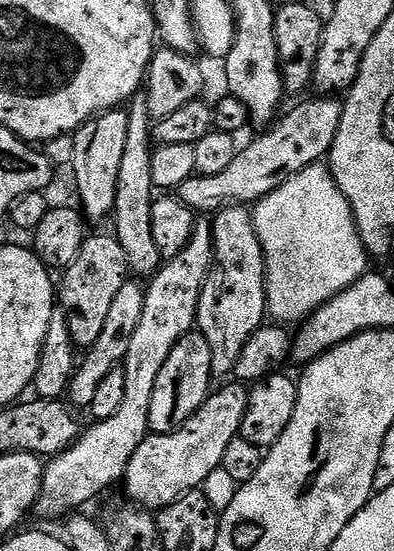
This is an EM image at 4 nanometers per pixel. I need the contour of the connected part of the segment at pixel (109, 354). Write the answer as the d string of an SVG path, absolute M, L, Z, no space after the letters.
M127 279L123 287L119 287L119 295L115 295L115 303L111 303L111 312L107 314L99 339L95 339L95 343L84 350L85 358L82 356L73 370L67 392L68 404L88 407L91 399L95 399L95 390L99 388L99 383L124 362L127 347L131 347L131 335L135 335L135 327L139 327L139 315L143 315L145 290L146 286L137 279Z

